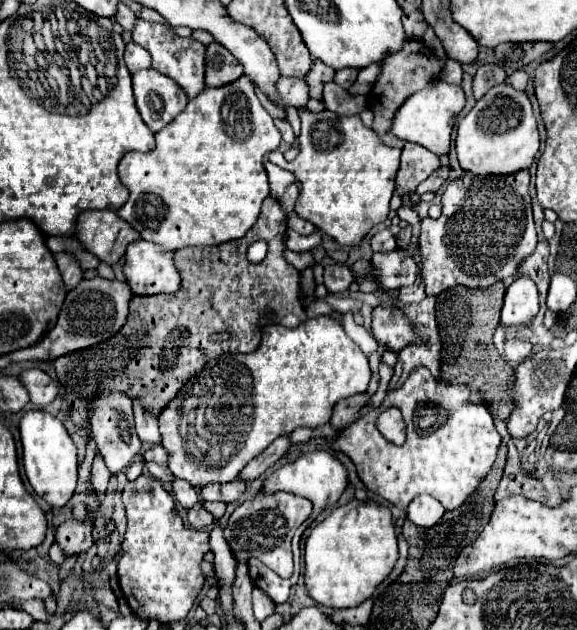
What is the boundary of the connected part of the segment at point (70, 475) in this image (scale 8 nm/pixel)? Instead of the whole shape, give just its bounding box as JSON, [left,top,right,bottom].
[19,410,77,506]

